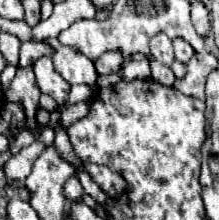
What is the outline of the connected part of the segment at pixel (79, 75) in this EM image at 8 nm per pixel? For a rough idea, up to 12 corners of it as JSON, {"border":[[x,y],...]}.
{"border":[[55,48],[55,70],[69,84],[95,88],[99,74],[77,48]]}

